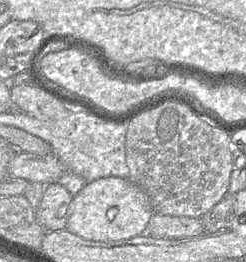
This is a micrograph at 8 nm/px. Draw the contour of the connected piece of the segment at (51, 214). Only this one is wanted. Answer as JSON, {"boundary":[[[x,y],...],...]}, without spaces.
{"boundary":[[[58,182],[46,185],[36,211],[36,220],[46,232],[65,230],[73,196]]]}

